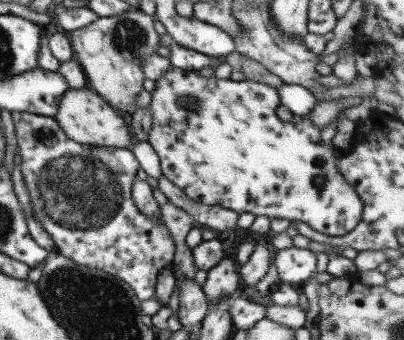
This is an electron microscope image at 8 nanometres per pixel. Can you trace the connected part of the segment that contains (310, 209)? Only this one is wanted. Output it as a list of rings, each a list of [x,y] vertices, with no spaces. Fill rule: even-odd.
[[[173,67],[155,82],[156,89],[148,107],[152,116],[148,142],[158,154],[163,177],[172,181],[186,197],[204,205],[220,205],[239,214],[248,212],[271,219],[303,221],[312,229],[334,237],[346,235],[358,225],[364,203],[339,175],[336,166],[339,150],[332,144],[324,145],[320,129],[308,116],[294,115],[288,122],[280,120],[276,115],[280,99],[275,87],[251,80],[202,77],[197,71],[178,67]],[[183,98],[195,100],[197,107],[193,111],[180,107]],[[318,177],[323,179],[322,186],[315,185]]]

